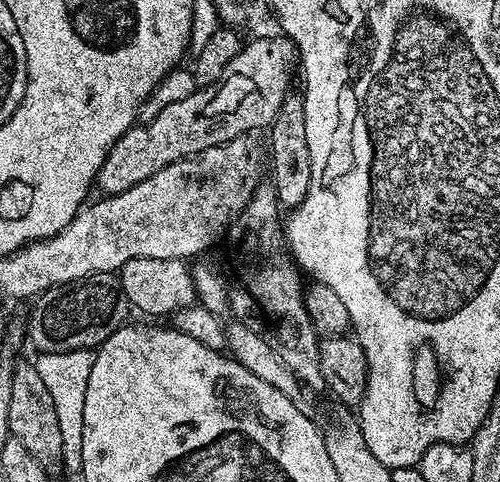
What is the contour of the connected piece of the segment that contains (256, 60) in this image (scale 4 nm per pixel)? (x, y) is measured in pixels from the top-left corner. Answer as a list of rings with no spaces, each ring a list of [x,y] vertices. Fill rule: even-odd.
[[[275,34],[264,36],[261,40],[248,40],[239,54],[230,61],[230,66],[222,70],[222,78],[217,84],[205,84],[197,87],[197,92],[184,96],[181,100],[172,100],[149,124],[137,123],[106,154],[106,162],[102,162],[102,170],[96,176],[95,187],[101,188],[104,196],[116,196],[120,192],[130,190],[138,182],[158,174],[166,166],[191,156],[199,156],[202,150],[210,150],[214,146],[222,146],[222,142],[230,142],[239,136],[256,134],[259,128],[267,129],[274,122],[278,110],[282,110],[282,102],[293,91],[292,75],[298,72],[298,53],[296,43],[288,36]]]

